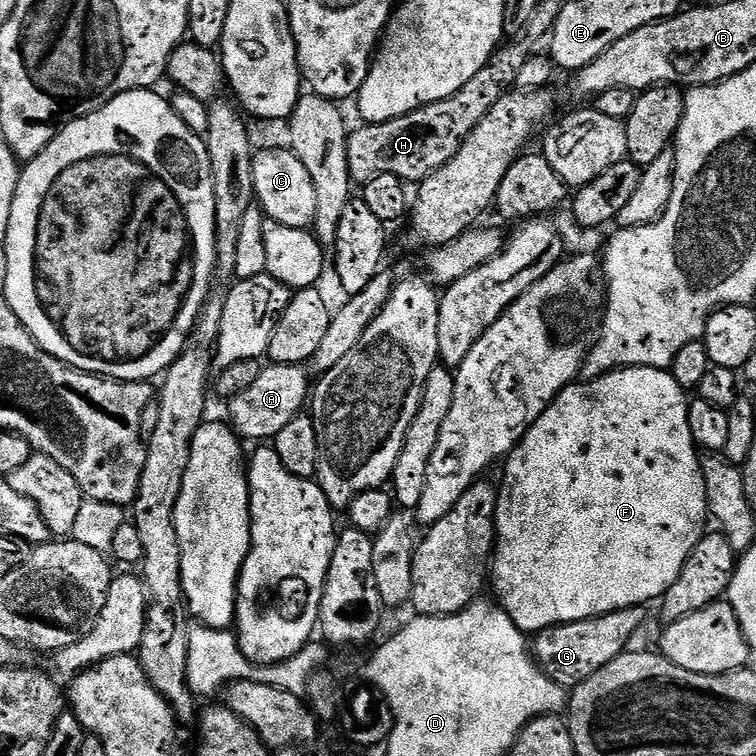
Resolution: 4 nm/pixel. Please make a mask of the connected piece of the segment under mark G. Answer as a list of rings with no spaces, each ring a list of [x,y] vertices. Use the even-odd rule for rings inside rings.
[[[643,607],[623,608],[610,614],[586,618],[569,624],[555,624],[535,633],[530,651],[542,671],[560,688],[571,690],[586,682],[590,674],[598,674],[602,666],[614,662],[623,652],[629,651],[632,639],[644,624]]]

